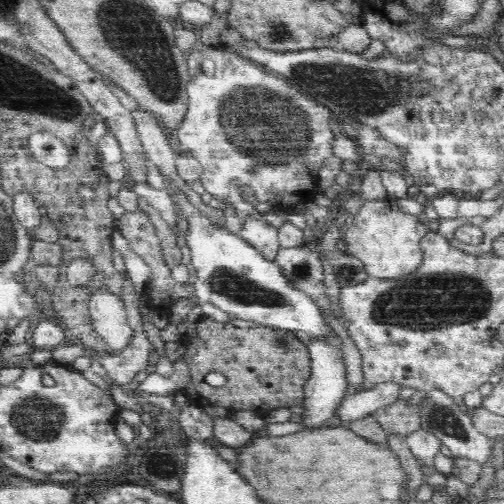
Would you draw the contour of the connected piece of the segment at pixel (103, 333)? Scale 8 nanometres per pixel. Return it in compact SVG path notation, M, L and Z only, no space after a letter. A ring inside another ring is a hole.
M98 288L89 292L88 310L100 341L107 344L113 353L128 346L134 331L128 325L126 309L120 296Z

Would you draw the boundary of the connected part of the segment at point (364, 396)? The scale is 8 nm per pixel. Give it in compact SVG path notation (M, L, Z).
M384 382L376 384L371 389L358 389L348 393L339 406L341 426L359 420L364 416L376 412L380 408L392 405L399 400L399 394L403 388L396 382Z

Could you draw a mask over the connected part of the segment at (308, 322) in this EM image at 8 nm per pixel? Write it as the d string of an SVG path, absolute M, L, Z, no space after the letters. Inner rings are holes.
M168 188L169 195L174 202L174 208L179 222L183 226L186 246L190 249L191 263L196 269L197 280L193 285L196 300L199 304L211 302L218 308L227 312L236 323L266 325L276 329L296 332L306 332L310 338L326 338L330 332L330 325L326 323L320 307L314 299L306 293L296 290L292 283L285 277L281 266L275 261L266 260L264 255L250 246L242 237L238 237L226 230L219 221L209 220L199 212L183 193L174 188Z

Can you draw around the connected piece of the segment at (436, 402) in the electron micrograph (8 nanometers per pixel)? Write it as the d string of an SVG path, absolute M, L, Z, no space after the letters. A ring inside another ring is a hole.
M440 390L429 391L421 395L418 404L421 417L421 429L430 432L441 444L448 447L452 451L452 458L464 458L479 462L480 465L486 464L492 458L492 448L494 447L494 439L487 435L478 433L474 428L472 418L467 412L462 411L456 402L448 398L448 395L440 392Z

